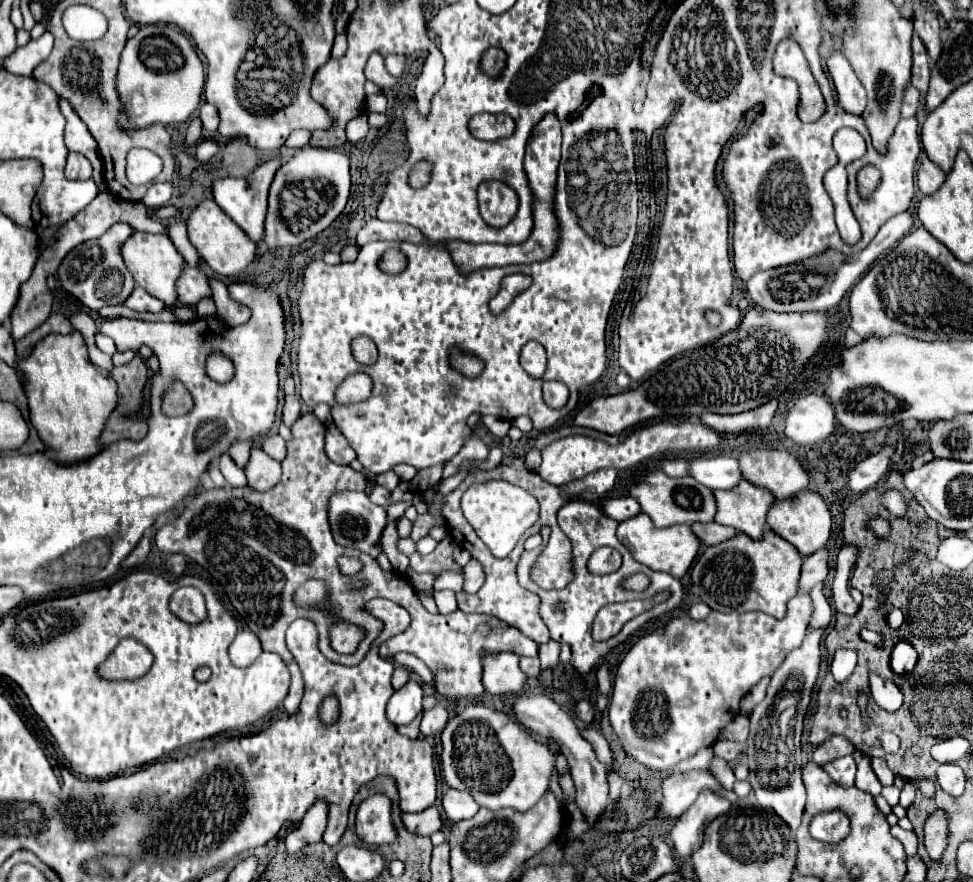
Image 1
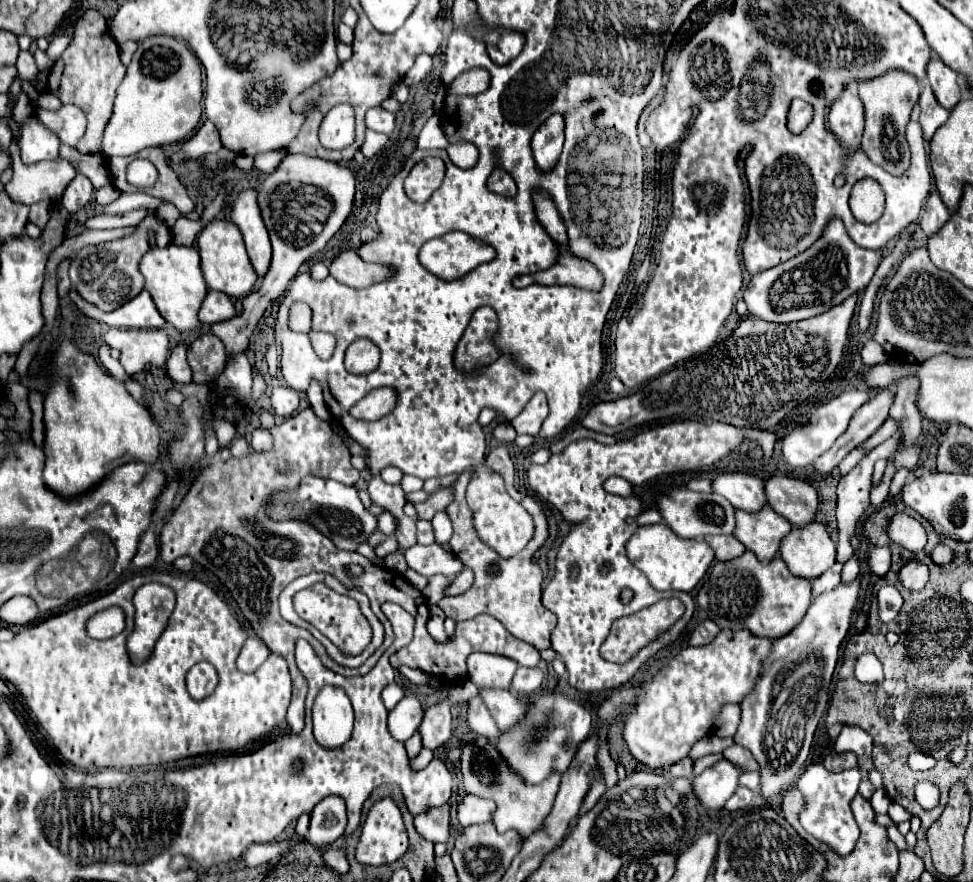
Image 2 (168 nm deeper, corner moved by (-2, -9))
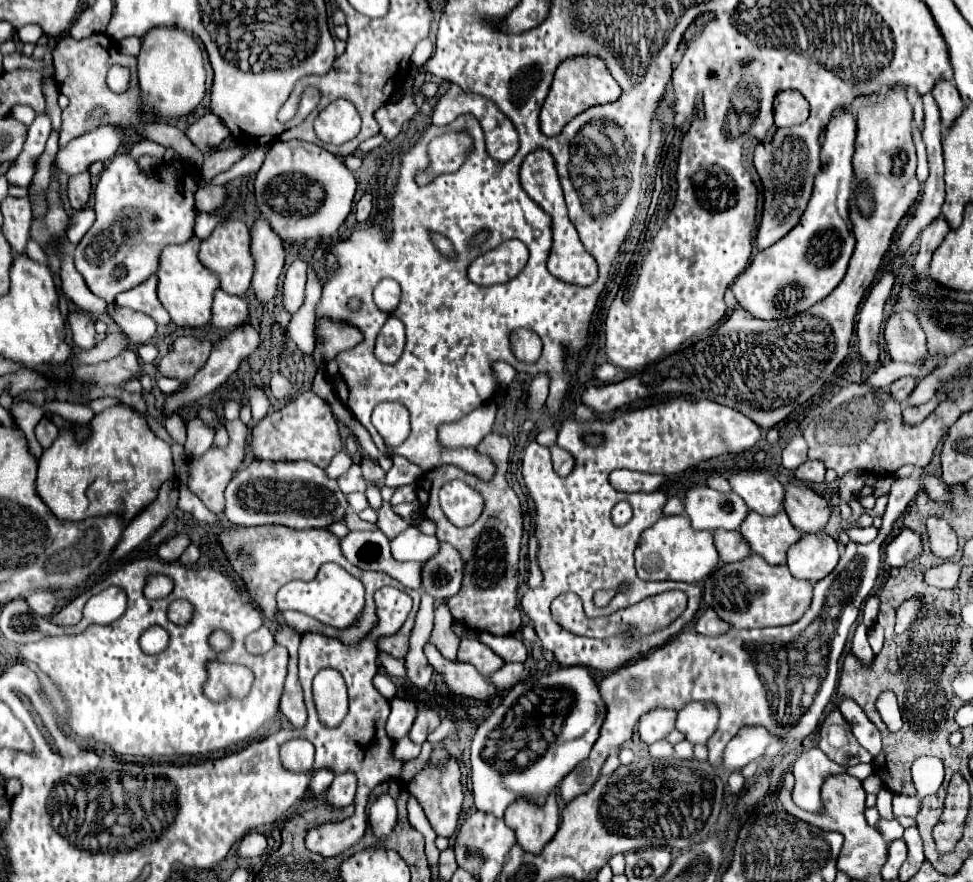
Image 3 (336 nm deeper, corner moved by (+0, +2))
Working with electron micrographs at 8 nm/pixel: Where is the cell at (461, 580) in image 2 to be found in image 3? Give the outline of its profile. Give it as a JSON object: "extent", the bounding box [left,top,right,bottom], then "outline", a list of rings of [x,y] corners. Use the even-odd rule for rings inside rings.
{"extent":[421,543,463,603],"outline":[[[441,543],[441,551],[421,565],[421,589],[443,603],[461,587],[463,559],[453,545]]]}

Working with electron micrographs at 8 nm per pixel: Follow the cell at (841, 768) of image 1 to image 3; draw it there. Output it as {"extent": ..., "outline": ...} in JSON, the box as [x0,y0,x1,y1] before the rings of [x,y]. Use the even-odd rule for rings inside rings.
{"extent":[793,747,873,813],"outline":[[[819,747],[803,751],[795,765],[793,765],[793,775],[795,775],[795,789],[793,789],[793,801],[811,813],[819,813],[821,807],[821,785],[829,775],[855,775],[857,779],[865,779],[873,773],[871,765],[853,765],[853,767],[843,767],[831,761]]]}

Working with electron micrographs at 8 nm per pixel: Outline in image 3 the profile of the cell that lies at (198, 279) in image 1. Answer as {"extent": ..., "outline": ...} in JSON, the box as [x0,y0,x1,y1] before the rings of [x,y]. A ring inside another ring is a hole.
{"extent":[213,291,249,331],"outline":[[[225,291],[215,293],[213,301],[213,325],[225,331],[233,331],[249,321],[249,307],[241,297],[229,295]]]}

